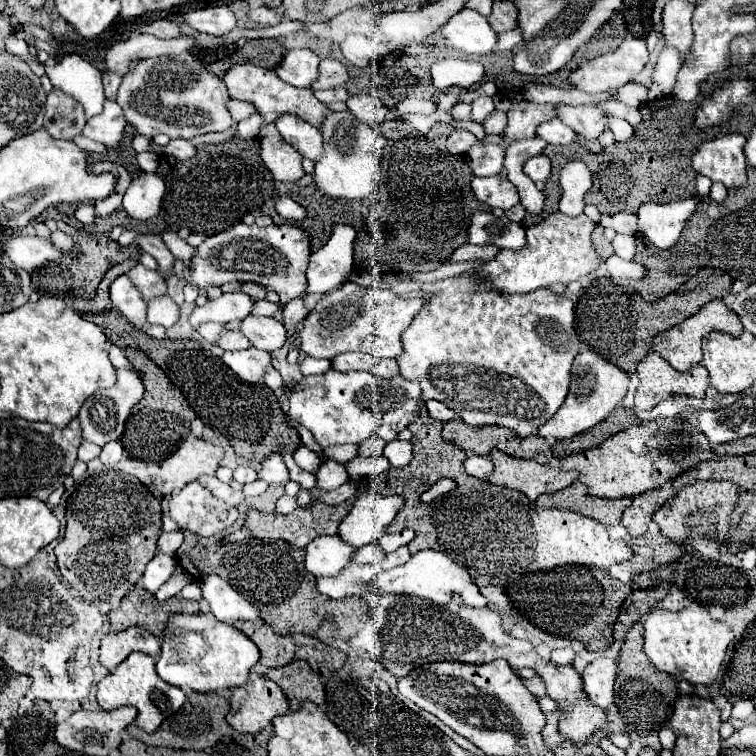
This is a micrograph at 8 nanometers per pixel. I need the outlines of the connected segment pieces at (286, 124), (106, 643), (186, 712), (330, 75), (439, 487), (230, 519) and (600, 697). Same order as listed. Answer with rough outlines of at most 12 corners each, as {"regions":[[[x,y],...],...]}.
{"regions":[[[282,115],[276,127],[302,157],[322,155],[322,135],[294,115]],[[142,627],[108,633],[100,663],[114,671],[134,651],[158,657],[160,639]],[[190,691],[156,733],[126,731],[152,747],[204,751],[234,729],[218,693]],[[332,57],[318,65],[312,91],[344,85],[348,71]],[[440,479],[434,487],[420,495],[420,501],[430,503],[454,491],[454,479]],[[196,481],[172,493],[170,517],[210,537],[230,527],[238,509]],[[600,657],[584,669],[584,691],[606,709],[614,703],[618,663]]]}

